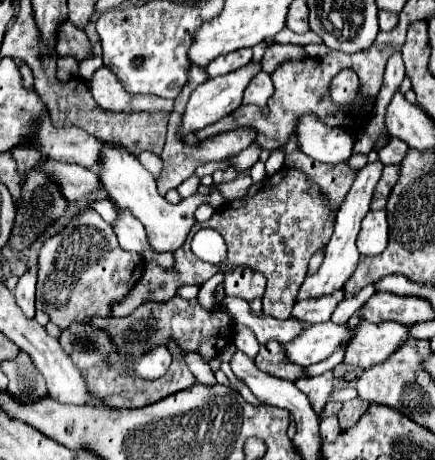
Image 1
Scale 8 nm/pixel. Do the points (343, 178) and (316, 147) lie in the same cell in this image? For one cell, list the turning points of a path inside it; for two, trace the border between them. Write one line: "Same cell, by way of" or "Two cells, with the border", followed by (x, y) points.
Two cells, with the border (298, 152), (303, 152), (305, 155), (308, 155), (311, 159), (315, 159), (315, 161), (321, 163), (339, 164), (347, 162)

